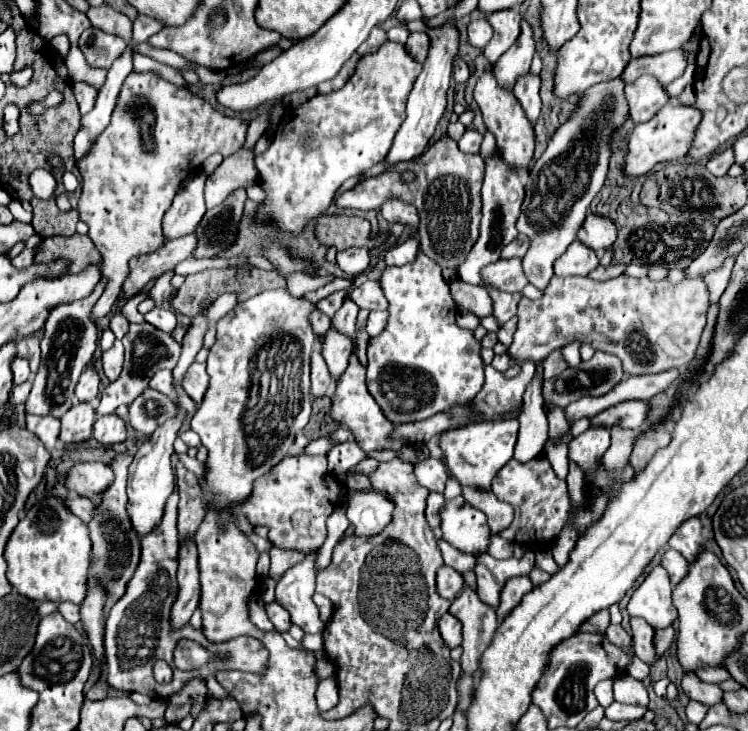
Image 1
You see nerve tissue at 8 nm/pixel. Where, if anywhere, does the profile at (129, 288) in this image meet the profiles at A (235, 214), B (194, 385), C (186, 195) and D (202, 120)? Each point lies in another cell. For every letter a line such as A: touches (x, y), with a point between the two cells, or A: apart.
A: touches (196, 243)
B: apart
C: touches (178, 236)
D: touches (128, 268)

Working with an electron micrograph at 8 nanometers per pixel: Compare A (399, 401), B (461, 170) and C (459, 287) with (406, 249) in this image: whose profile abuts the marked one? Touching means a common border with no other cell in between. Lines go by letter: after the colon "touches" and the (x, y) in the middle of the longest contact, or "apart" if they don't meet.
A: touches (405, 263)
B: touches (418, 242)
C: apart

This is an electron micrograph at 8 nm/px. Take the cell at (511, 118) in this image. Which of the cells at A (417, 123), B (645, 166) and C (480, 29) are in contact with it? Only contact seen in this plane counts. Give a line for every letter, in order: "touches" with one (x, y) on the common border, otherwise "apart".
A: apart
B: apart
C: apart

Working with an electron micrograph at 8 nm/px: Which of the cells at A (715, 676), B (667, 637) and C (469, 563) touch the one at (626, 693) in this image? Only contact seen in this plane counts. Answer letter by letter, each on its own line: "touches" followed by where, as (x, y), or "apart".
A: apart
B: apart
C: apart

